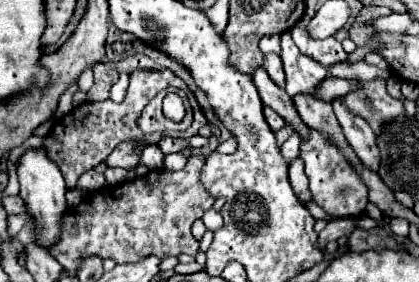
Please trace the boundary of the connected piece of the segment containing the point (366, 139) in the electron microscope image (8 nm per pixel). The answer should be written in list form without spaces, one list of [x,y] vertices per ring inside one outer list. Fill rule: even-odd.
[[[336,96],[332,100],[332,106],[334,106],[334,114],[336,114],[336,118],[338,118],[338,122],[344,130],[344,136],[346,136],[348,144],[356,150],[360,160],[366,162],[366,166],[376,172],[378,170],[378,152],[374,150],[374,132],[372,132],[372,128],[368,126],[368,122],[362,116],[350,112],[344,106],[340,96]]]

